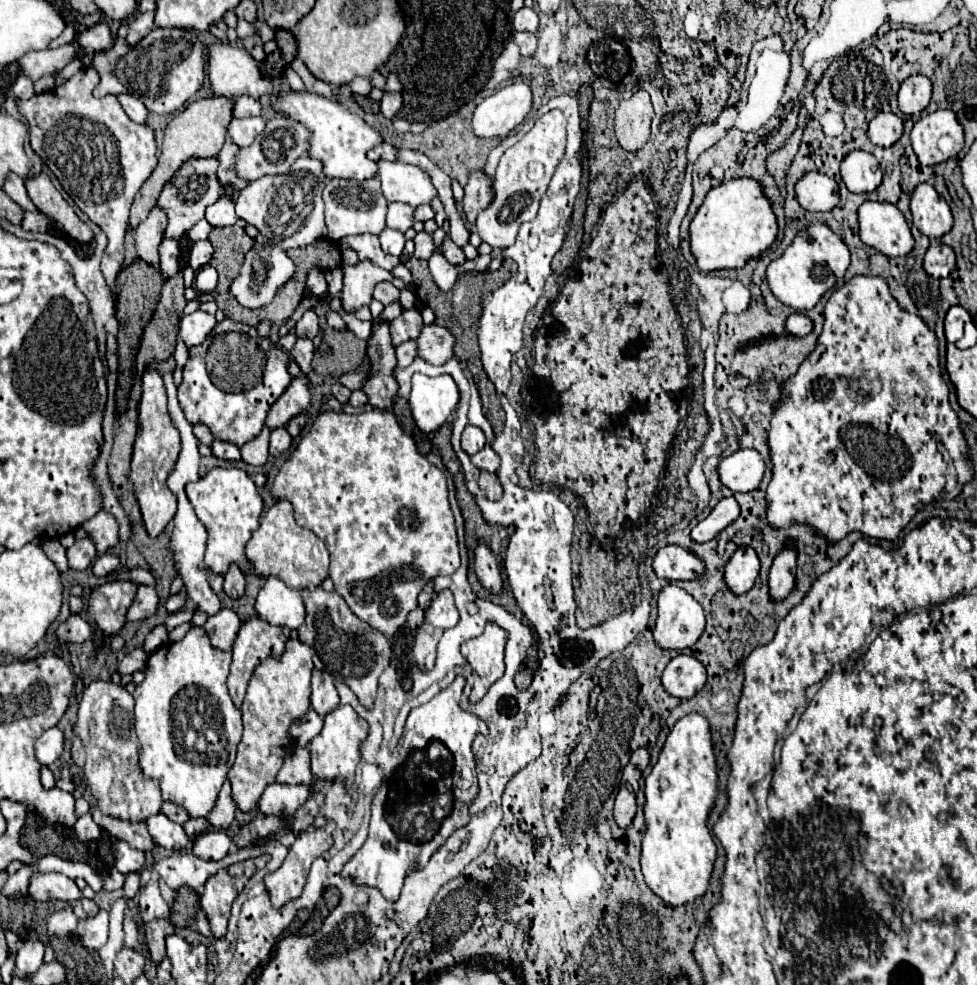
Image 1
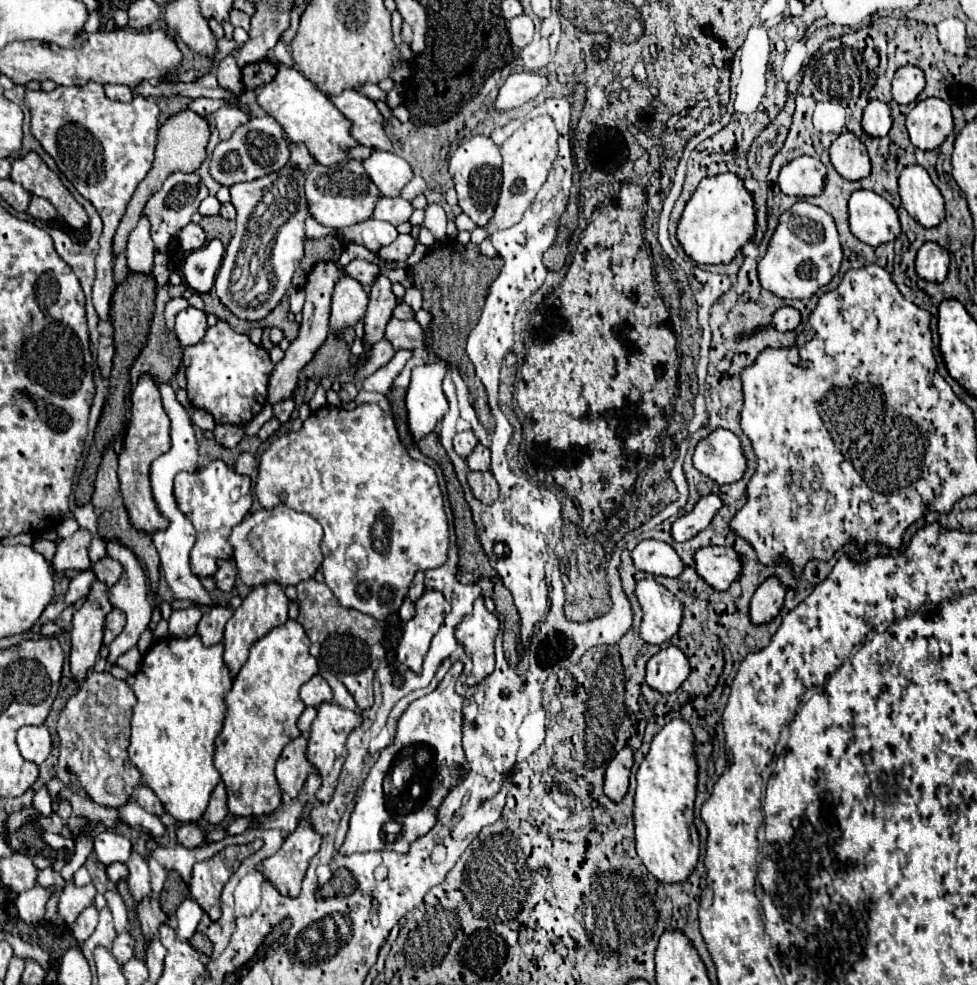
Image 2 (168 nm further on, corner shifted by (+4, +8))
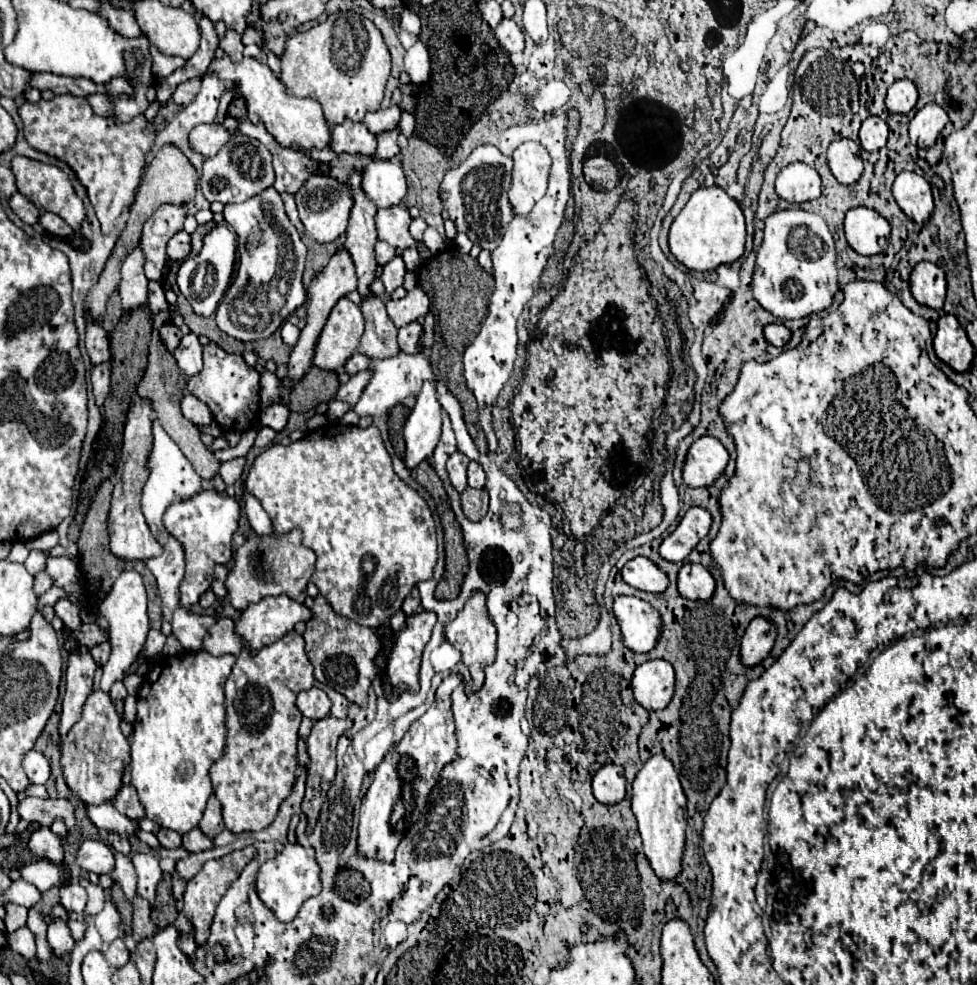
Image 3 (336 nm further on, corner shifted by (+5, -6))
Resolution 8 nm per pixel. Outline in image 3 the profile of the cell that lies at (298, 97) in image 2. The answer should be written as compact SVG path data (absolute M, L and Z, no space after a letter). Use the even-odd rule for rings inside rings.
M228 56L214 58L208 66L208 74L216 74L220 80L232 80L232 92L238 98L246 100L248 106L248 120L252 124L264 124L266 130L286 148L326 148L330 142L330 128L324 120L320 104L312 98L296 98L284 90L284 84L274 76L274 72L254 60L242 58L242 62L232 62Z

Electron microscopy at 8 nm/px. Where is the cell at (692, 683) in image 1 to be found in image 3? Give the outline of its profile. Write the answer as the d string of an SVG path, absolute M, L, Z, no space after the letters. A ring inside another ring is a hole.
M648 660L634 670L632 692L646 710L664 710L674 694L674 668L666 660Z

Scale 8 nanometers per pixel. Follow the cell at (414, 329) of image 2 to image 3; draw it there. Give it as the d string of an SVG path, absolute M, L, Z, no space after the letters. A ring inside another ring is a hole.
M378 296L362 298L360 310L366 320L366 330L361 337L358 352L368 358L396 356L400 352L396 344L396 326L386 314L384 300Z

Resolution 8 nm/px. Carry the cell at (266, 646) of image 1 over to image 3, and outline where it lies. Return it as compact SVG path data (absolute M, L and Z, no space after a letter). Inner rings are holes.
M284 594L276 598L268 596L242 612L236 622L236 632L246 640L246 646L256 652L294 630L298 622L308 622L310 618L314 618L314 614L308 606Z

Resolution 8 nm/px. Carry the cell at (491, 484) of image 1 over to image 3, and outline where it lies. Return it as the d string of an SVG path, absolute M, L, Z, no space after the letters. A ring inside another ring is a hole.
M466 488L460 494L460 502L462 502L462 512L466 514L466 518L470 518L472 522L478 522L486 514L488 494L486 494L486 490Z

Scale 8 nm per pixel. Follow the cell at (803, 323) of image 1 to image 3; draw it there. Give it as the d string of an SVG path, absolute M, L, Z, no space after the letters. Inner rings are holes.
M770 324L764 328L764 338L772 344L772 346L786 346L786 342L790 340L790 330L782 324Z

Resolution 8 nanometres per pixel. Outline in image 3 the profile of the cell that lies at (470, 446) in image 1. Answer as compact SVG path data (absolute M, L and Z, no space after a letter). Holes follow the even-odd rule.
M454 452L448 462L446 462L446 470L448 470L448 478L450 478L450 484L458 490L458 492L464 492L468 488L468 482L466 482L466 466L468 466L468 458L462 454L462 452Z

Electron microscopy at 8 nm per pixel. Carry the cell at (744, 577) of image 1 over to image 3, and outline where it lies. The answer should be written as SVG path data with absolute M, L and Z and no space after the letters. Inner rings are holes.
M686 562L678 572L678 592L688 600L708 600L714 594L712 574L700 566Z

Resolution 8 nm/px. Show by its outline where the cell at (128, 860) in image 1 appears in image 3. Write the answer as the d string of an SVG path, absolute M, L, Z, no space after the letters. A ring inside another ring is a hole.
M82 840L76 850L76 864L94 874L108 874L114 868L114 854L104 842Z

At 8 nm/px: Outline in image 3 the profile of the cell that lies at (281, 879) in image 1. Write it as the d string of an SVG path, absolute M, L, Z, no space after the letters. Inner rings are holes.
M292 822L290 832L288 832L288 842L284 844L282 852L276 854L276 858L268 860L266 864L260 866L258 876L256 876L256 892L260 896L260 900L264 902L264 906L268 910L274 912L274 916L280 922L292 922L300 910L300 906L312 898L318 896L322 892L322 882L320 882L320 868L316 864L314 858L314 850L312 848L304 848L296 842L294 836L294 828L296 822Z

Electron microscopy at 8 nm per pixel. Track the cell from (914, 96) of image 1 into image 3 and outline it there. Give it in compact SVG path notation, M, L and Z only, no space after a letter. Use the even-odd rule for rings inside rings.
M896 80L886 94L886 108L892 114L908 114L918 100L918 90L912 80Z

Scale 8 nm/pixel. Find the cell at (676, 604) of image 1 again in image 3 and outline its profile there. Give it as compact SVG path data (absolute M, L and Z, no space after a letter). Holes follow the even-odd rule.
M616 596L612 614L620 624L624 646L632 652L650 652L656 646L662 622L648 602L634 596Z

